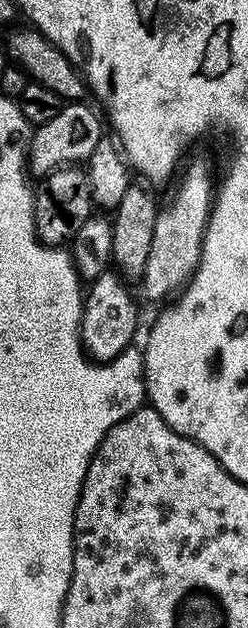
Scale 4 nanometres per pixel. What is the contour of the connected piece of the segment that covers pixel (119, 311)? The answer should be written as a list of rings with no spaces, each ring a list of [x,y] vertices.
[[[110,268],[98,278],[88,283],[83,294],[81,307],[81,344],[85,353],[95,362],[113,362],[125,350],[134,345],[133,337],[137,334],[137,302],[129,291],[130,283],[116,269]]]

